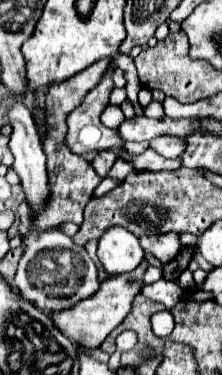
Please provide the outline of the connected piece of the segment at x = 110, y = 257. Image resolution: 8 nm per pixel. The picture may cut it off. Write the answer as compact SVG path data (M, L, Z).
M112 227L98 241L98 259L108 273L122 275L134 271L142 263L144 251L136 235L122 227Z

